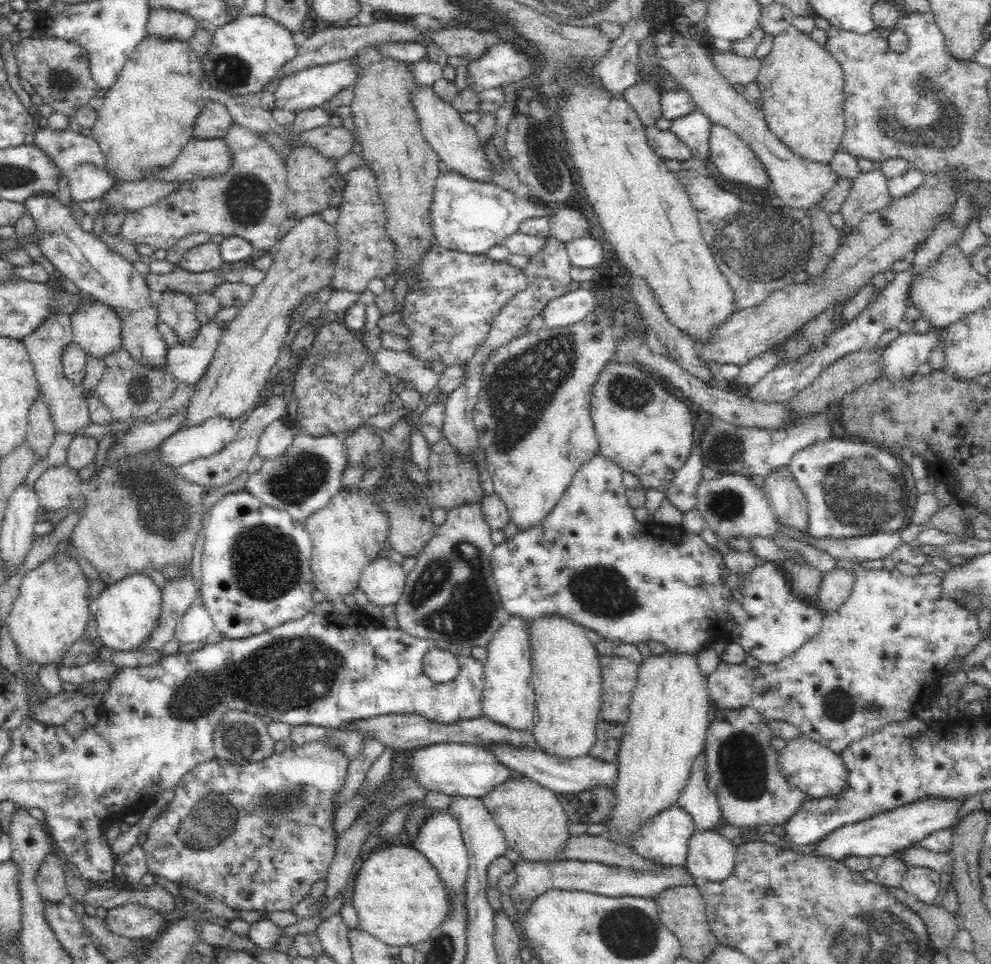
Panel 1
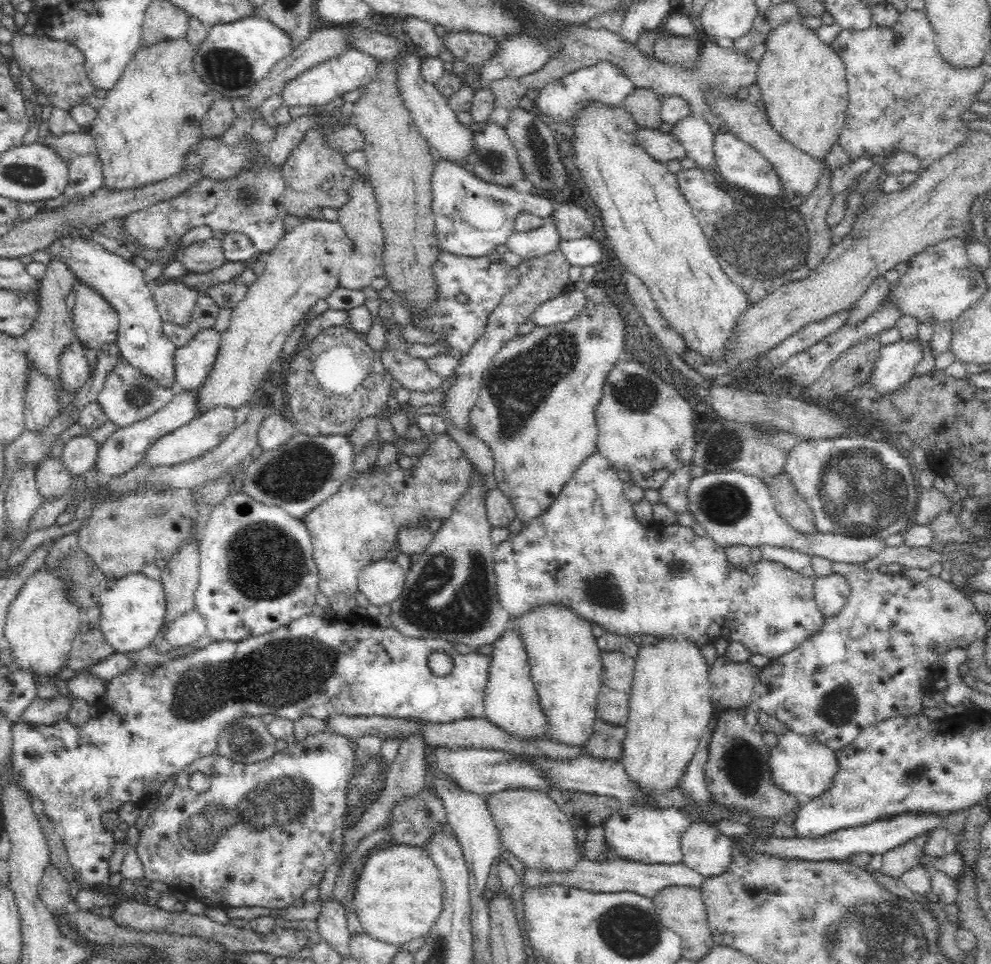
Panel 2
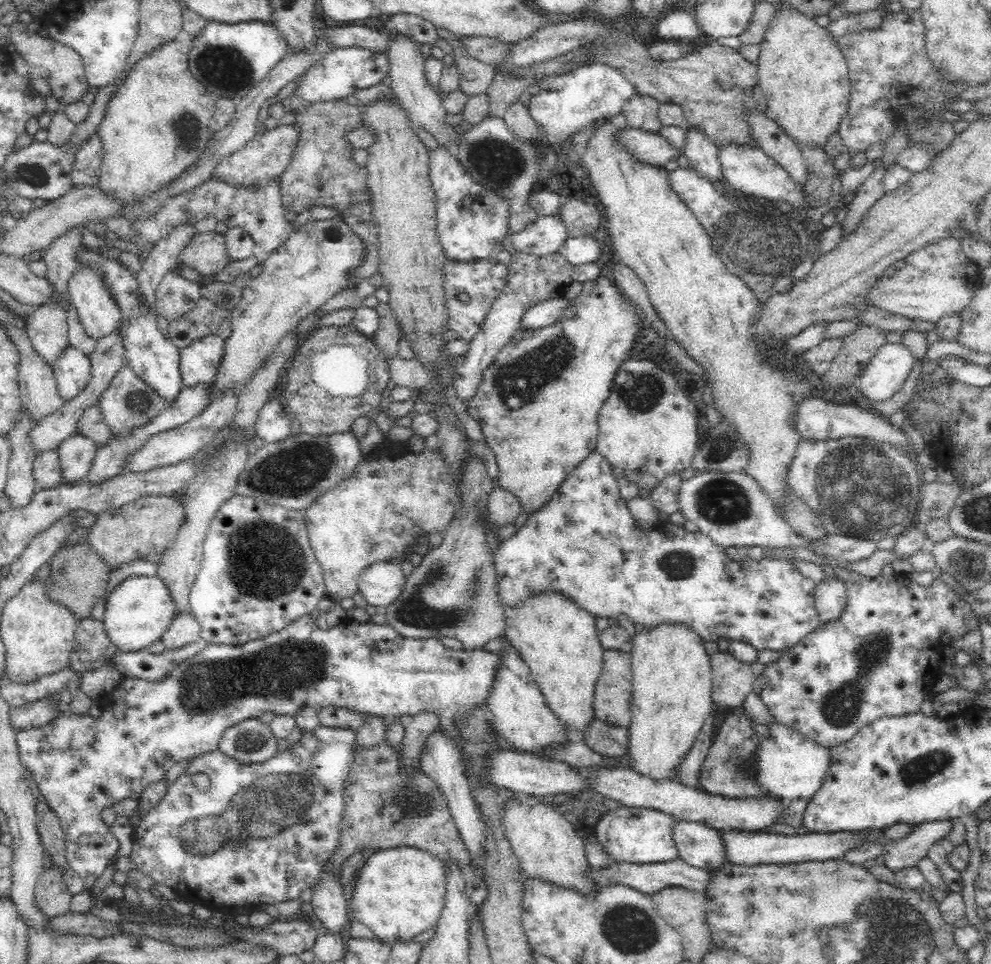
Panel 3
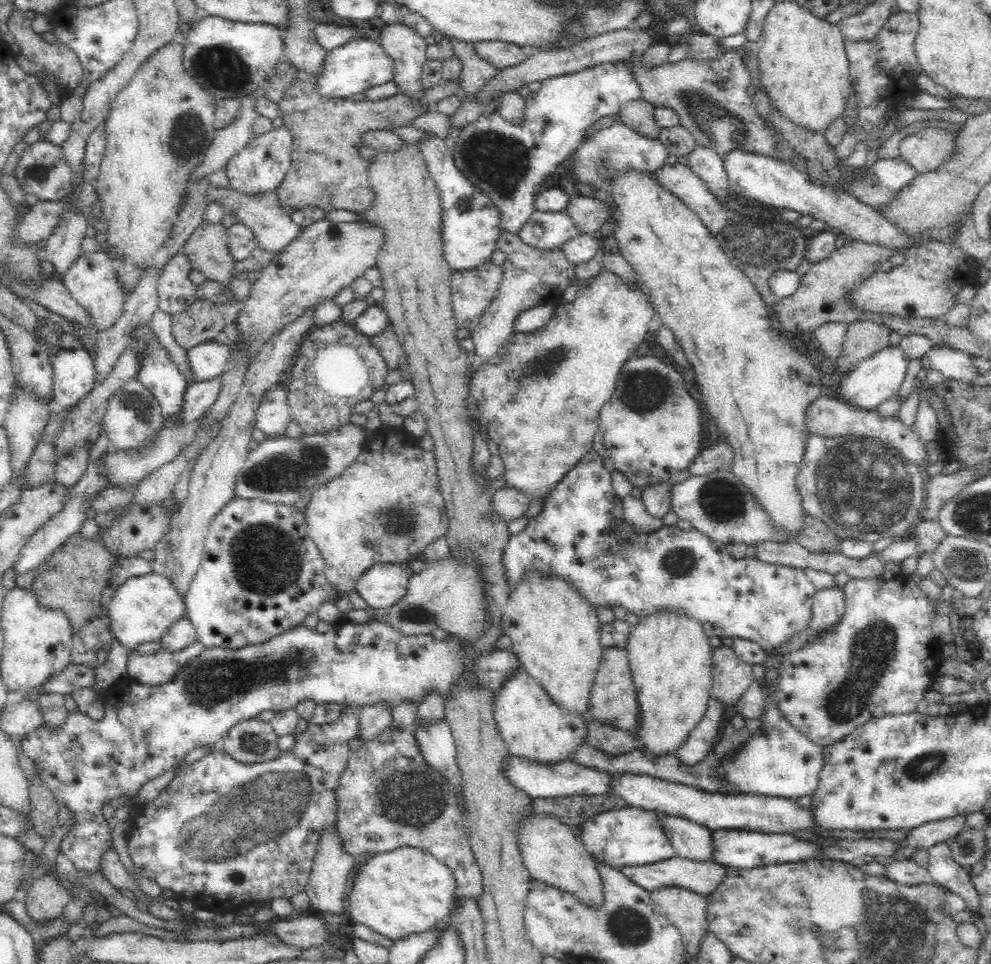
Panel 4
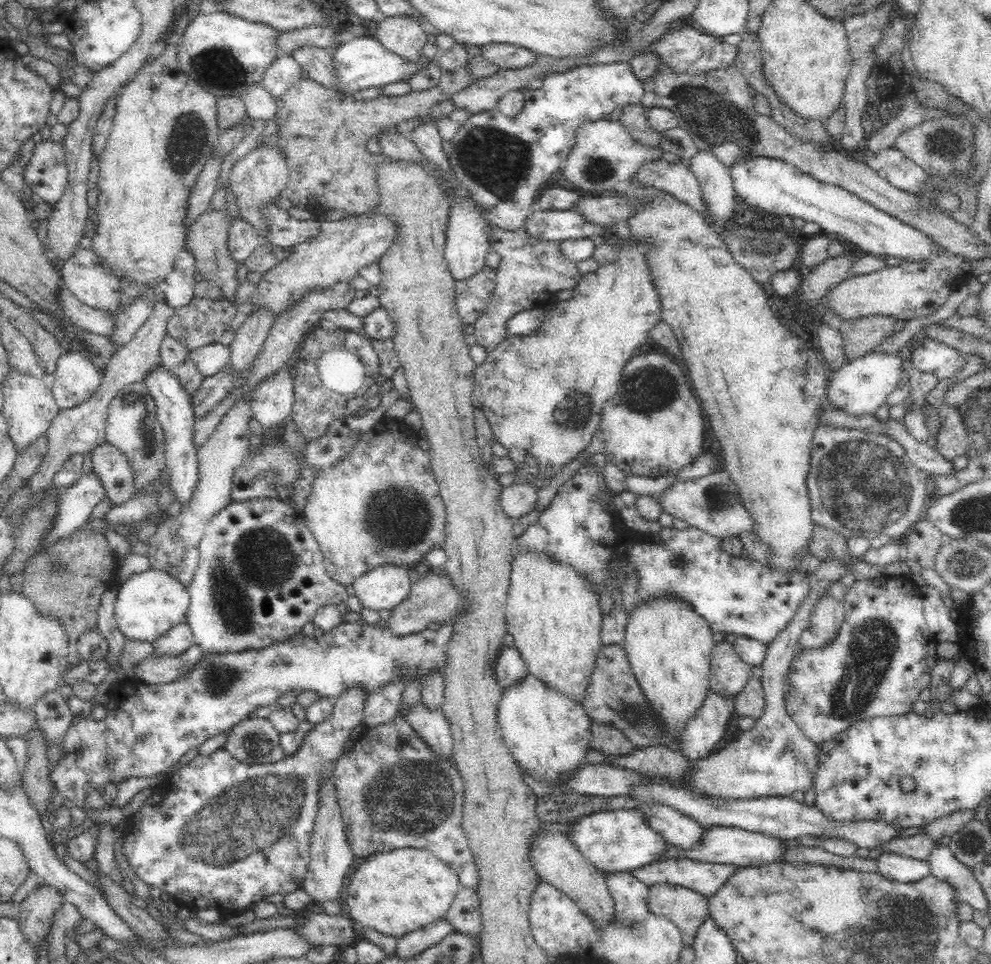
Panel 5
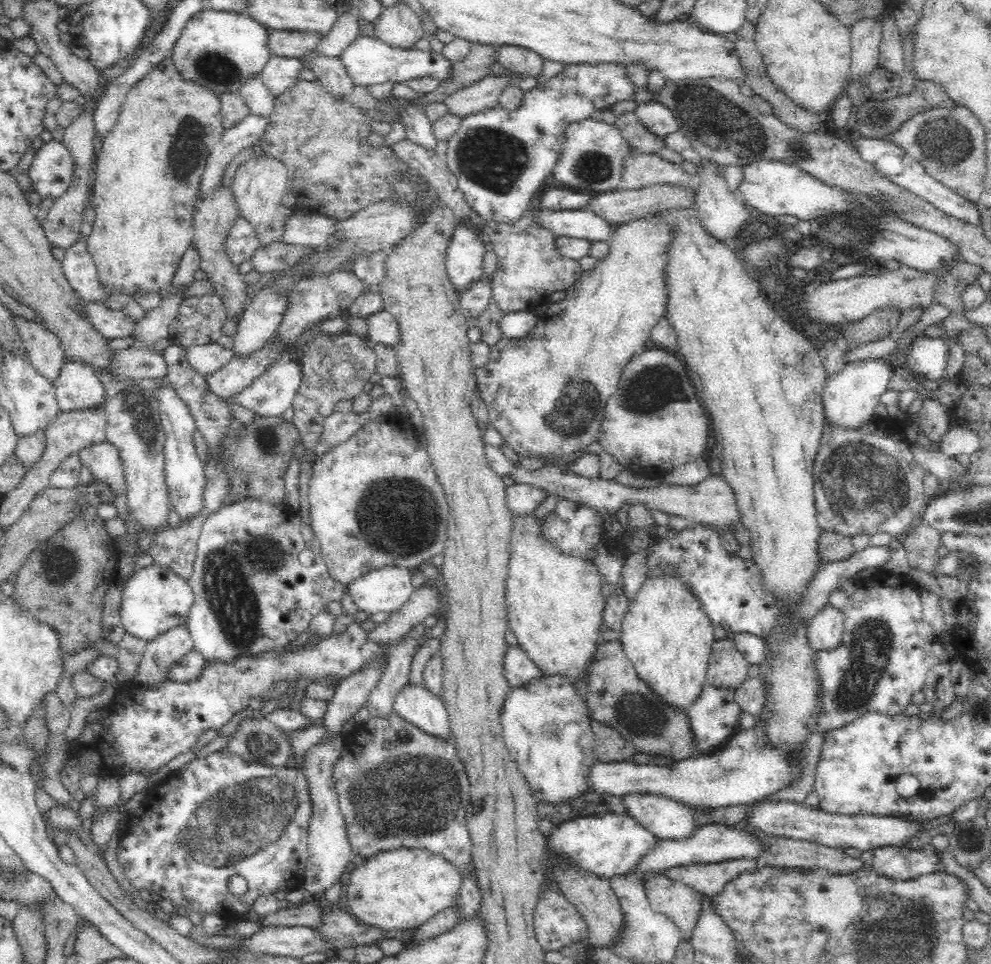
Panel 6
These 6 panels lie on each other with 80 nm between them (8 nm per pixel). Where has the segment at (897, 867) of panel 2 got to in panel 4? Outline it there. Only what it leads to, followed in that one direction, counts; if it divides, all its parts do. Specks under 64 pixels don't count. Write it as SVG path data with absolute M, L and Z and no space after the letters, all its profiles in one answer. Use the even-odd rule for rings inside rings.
M954 816L946 820L936 820L926 822L917 828L911 829L906 837L896 843L897 850L891 857L893 862L912 862L912 856L916 852L928 850L935 844L945 842L951 837L956 837L963 829L966 828L967 816Z

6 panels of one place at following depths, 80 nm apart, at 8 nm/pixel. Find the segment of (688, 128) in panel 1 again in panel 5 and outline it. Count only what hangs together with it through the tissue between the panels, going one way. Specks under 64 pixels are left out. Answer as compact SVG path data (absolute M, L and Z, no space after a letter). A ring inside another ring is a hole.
M698 150L690 158L689 169L701 185L702 196L709 212L719 226L728 224L736 212L736 193L732 184L729 167L708 150Z

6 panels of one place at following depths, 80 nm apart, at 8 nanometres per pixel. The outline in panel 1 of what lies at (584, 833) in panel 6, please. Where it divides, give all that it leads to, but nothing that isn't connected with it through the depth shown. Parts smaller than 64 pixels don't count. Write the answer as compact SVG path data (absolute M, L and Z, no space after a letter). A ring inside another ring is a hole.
M674 805L666 811L660 812L658 816L650 818L650 822L640 828L634 836L631 848L639 856L652 861L652 863L666 867L684 868L688 858L690 838L694 836L695 832L695 823L690 814L679 805Z

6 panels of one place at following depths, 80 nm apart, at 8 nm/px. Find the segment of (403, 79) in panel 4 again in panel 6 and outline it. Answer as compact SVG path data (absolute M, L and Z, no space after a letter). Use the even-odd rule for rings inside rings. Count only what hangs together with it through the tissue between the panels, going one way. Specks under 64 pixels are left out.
M404 1L393 7L385 8L375 23L375 35L380 41L390 45L392 48L416 49L416 43L428 36L423 31L420 18L408 7Z

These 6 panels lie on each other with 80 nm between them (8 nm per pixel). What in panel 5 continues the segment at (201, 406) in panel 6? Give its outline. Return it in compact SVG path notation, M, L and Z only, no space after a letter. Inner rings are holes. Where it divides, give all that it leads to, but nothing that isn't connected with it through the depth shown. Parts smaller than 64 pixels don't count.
M166 334L162 340L160 349L162 365L170 369L174 373L182 385L188 397L196 392L200 387L203 377L198 373L194 362L191 360L190 351L181 346L174 338Z

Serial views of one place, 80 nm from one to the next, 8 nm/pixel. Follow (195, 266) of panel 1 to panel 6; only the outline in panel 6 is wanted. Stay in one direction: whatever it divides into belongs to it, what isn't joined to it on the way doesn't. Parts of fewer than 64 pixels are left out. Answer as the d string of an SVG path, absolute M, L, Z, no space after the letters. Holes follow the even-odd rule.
M218 184L216 188L205 196L197 205L197 210L192 220L192 242L190 246L194 247L200 255L199 269L206 273L206 279L213 283L216 294L223 299L228 319L231 319L235 314L241 314L249 303L246 292L246 282L238 268L234 266L230 257L226 254L226 239L230 227L234 221L240 217L234 195L229 188L223 188Z

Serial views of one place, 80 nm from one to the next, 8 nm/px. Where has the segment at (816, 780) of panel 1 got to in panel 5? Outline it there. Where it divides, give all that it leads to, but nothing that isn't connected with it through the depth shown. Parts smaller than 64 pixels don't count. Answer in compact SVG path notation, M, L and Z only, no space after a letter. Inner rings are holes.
M828 559L827 561L824 561L821 564L821 567L819 569L816 569L813 573L808 573L811 580L810 584L812 585L812 588L810 588L810 596L808 596L808 598L802 601L801 607L798 608L797 615L795 616L794 619L792 619L788 623L788 626L786 626L785 630L780 632L778 638L774 639L773 642L767 646L767 651L764 660L761 662L763 673L760 679L762 681L763 693L765 696L765 709L764 712L762 713L762 716L756 719L755 726L751 730L747 731L742 730L741 735L738 735L737 739L734 739L733 741L727 743L726 746L723 749L720 749L717 753L712 753L710 756L707 756L706 758L701 758L700 760L692 761L691 773L689 774L689 777L682 784L674 784L674 785L681 785L682 789L688 789L688 791L692 791L694 793L706 794L706 797L718 797L720 799L726 799L726 800L754 799L764 796L790 797L790 795L792 795L793 792L802 791L803 793L805 793L810 788L812 789L814 788L813 782L819 765L819 748L801 731L801 729L797 727L797 724L792 720L792 718L790 718L790 716L788 716L788 713L784 708L785 676L791 664L792 658L798 652L796 642L798 642L798 639L800 638L800 634L802 634L802 631L805 628L808 628L808 620L810 618L810 615L812 614L812 610L814 610L814 604L816 604L816 602L818 602L818 599L820 599L823 595L827 594L827 590L829 588L828 584L830 584L830 582L839 582L838 580L840 580L840 578L842 578L842 576L844 576L846 572L848 572L848 569L846 569L846 567L844 567L844 565L840 563L840 561L830 561L830 559Z

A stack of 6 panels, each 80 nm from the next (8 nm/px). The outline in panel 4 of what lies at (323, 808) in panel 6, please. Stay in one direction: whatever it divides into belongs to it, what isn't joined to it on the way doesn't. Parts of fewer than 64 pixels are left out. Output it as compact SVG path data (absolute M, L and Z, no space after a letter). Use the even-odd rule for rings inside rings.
M336 831L328 832L328 834L324 834L322 838L320 838L320 844L318 847L318 854L316 854L316 858L314 858L314 866L312 866L312 876L310 876L310 880L308 881L307 887L305 888L305 893L309 897L309 901L311 902L311 906L313 906L320 914L330 914L330 915L337 915L337 917L342 918L343 922L343 914L346 912L346 907L344 907L344 896L346 896L346 884L348 884L348 875L353 870L355 858L352 857L350 854L347 854L342 848L342 842L340 841L339 835Z

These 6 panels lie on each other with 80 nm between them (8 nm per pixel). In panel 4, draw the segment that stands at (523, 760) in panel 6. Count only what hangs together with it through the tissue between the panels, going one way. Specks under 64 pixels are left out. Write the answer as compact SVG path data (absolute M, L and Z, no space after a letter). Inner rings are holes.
M523 666L512 668L506 682L494 694L494 718L509 754L520 758L556 764L568 761L570 754L585 742L586 720L558 707Z

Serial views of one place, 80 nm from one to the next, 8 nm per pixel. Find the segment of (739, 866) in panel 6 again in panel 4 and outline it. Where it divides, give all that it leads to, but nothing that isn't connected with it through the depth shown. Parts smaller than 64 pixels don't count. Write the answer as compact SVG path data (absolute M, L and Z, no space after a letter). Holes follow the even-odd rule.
M681 857L638 867L626 866L618 870L650 892L660 887L682 887L701 895L709 895L726 877L725 868L719 863L696 863Z

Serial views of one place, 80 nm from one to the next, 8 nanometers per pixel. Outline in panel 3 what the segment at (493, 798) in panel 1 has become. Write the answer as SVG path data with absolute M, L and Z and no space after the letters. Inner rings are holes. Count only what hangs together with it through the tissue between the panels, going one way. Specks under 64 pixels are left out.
M515 793L514 799L504 806L502 827L526 876L564 888L575 888L582 894L598 891L590 881L591 864L587 860L583 839L577 836L578 830L550 802L542 803L541 798L532 794Z

